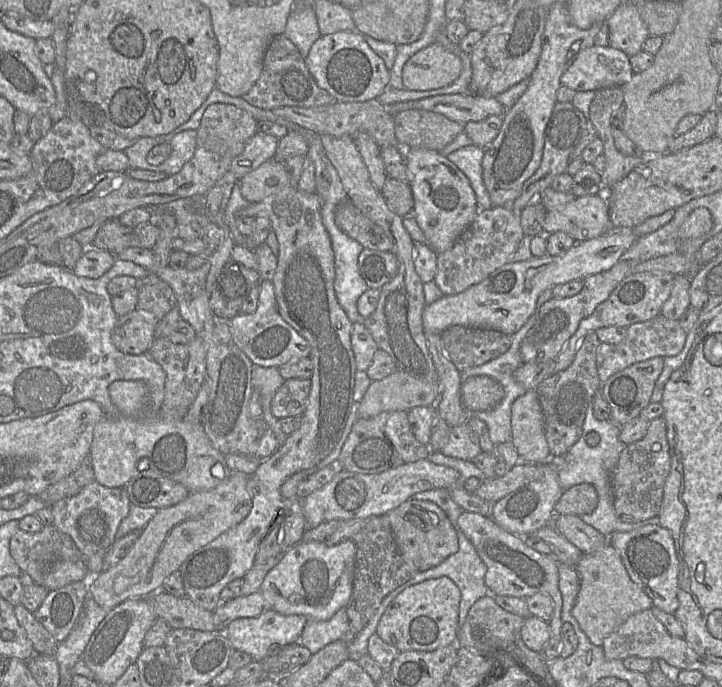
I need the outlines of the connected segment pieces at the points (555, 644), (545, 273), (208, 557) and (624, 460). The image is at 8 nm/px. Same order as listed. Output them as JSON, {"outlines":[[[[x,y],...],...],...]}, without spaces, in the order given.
{"outlines":[[[[462,511],[458,525],[466,538],[474,546],[477,554],[486,565],[486,587],[494,594],[526,598],[537,593],[547,593],[553,601],[553,615],[549,622],[550,638],[542,655],[547,661],[560,657],[562,596],[559,590],[559,572],[553,556],[541,554],[527,546],[525,539],[505,531],[492,518],[468,511]]],[[[629,227],[611,228],[607,233],[591,240],[576,242],[566,253],[551,256],[545,254],[540,257],[532,257],[529,260],[508,262],[497,268],[481,282],[454,295],[443,295],[437,301],[425,305],[422,313],[422,322],[426,333],[442,333],[453,325],[461,325],[474,328],[489,328],[503,332],[509,336],[516,333],[533,314],[540,294],[548,288],[564,284],[573,280],[583,280],[586,277],[609,270],[620,257],[637,240],[633,229]]],[[[288,184],[275,194],[258,203],[250,203],[237,212],[237,217],[249,216],[268,218],[276,234],[279,253],[272,284],[278,310],[282,318],[308,341],[313,373],[300,427],[287,436],[285,442],[247,478],[246,488],[252,500],[248,515],[188,556],[179,568],[185,596],[208,611],[214,611],[221,604],[223,587],[236,578],[243,578],[254,565],[259,543],[282,503],[282,483],[289,476],[317,465],[330,454],[342,434],[354,402],[356,364],[351,346],[353,323],[339,304],[334,290],[335,256],[322,222],[318,194]]],[[[663,417],[649,422],[645,436],[626,445],[611,476],[614,509],[623,522],[634,523],[659,516],[665,480],[671,469],[666,422]]]]}

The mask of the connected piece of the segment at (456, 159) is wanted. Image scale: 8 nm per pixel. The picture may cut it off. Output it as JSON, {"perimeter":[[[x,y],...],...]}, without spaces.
{"perimeter":[[[472,144],[462,147],[447,156],[449,161],[457,166],[468,178],[479,210],[486,210],[492,207],[492,202],[482,176],[483,155],[484,148]]]}

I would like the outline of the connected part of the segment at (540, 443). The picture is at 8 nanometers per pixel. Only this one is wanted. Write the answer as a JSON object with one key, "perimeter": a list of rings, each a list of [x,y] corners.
{"perimeter":[[[527,391],[512,404],[512,443],[527,464],[548,464],[551,453],[544,432],[544,418],[537,392]]]}

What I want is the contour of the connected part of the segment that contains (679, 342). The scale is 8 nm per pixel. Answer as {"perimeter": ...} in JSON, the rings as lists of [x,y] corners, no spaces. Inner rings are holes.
{"perimeter":[[[661,314],[654,318],[632,324],[627,327],[624,340],[618,344],[600,343],[596,354],[598,377],[601,383],[617,372],[653,357],[676,356],[684,347],[687,332],[681,327],[679,320],[668,319]]]}

